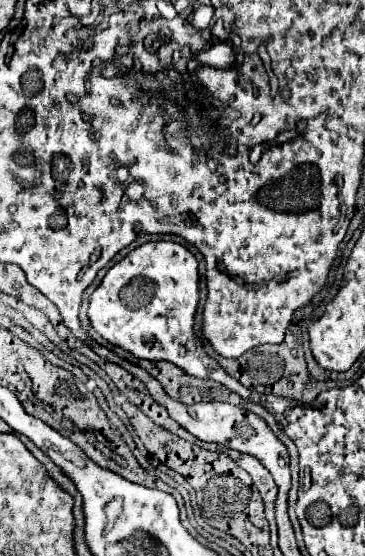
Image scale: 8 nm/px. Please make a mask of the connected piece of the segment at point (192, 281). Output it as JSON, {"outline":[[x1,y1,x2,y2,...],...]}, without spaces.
{"outline":[[157,240,147,242,135,250,131,250,123,260,119,260,109,272,105,274,101,286,89,298,87,316,91,326,101,334,107,342,135,354,136,358,145,360,167,360,183,368,191,376,199,376,199,366,207,368,221,368,215,358,211,358,201,338,195,334,195,312,199,304,199,262,197,258,177,242]]}

